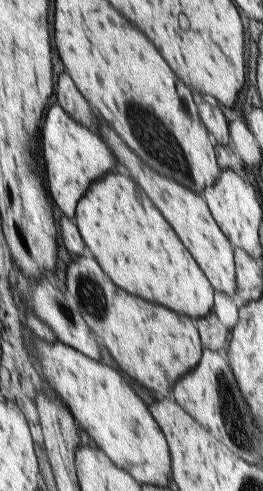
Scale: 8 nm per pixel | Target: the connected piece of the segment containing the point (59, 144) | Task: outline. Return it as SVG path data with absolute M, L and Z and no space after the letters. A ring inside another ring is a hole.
M59 105L51 106L45 113L45 122L39 136L46 187L53 197L55 209L67 218L73 219L77 203L89 184L104 174L115 171L115 157L103 138L91 134L90 130L71 120Z

